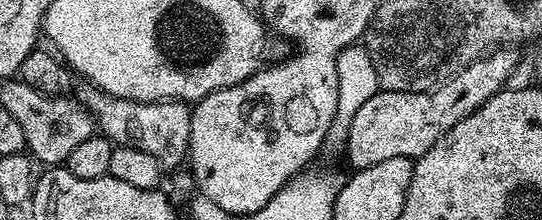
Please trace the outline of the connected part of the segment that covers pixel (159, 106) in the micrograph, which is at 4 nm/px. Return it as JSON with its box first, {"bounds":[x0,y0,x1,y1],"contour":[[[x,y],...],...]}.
{"bounds":[77,86,191,170],"contour":[[[83,86],[77,93],[77,99],[91,113],[98,131],[116,145],[153,154],[164,170],[178,169],[182,165],[179,163],[188,159],[191,151],[191,108],[184,101],[158,100],[146,104],[136,100],[122,100],[94,86]]]}

